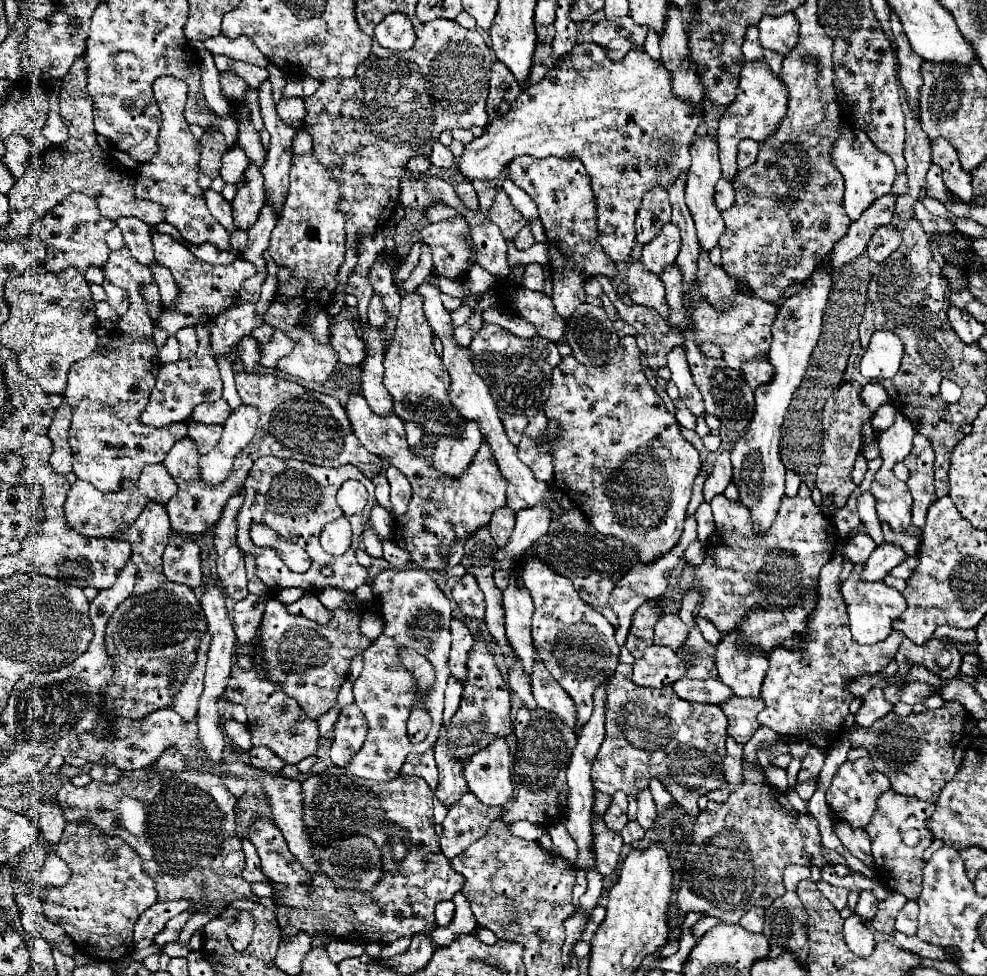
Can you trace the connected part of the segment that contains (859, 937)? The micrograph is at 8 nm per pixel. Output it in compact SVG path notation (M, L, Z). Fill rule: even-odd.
M856 914L844 920L844 940L848 942L848 948L860 958L870 956L875 947L870 928L866 924L860 924L860 918Z

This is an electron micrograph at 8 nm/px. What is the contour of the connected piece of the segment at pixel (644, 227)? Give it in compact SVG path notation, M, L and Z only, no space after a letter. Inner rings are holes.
M652 188L642 198L640 210L636 214L636 240L640 244L650 242L666 222L670 222L668 192L664 188Z

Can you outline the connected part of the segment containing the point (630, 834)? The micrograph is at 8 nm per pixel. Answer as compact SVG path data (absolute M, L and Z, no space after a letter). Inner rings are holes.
M628 822L624 826L624 830L620 832L620 836L624 838L624 844L632 844L632 842L644 838L644 828L638 822Z

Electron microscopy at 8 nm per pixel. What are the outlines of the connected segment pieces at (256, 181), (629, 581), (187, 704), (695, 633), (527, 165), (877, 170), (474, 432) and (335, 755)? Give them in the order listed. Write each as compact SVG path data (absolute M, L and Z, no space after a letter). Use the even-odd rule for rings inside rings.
M250 164L246 170L246 180L238 186L238 194L232 202L232 210L235 225L244 231L256 222L258 212L262 210L264 204L264 184L262 184L262 174L260 170Z
M690 516L690 518L684 522L682 540L672 548L672 552L664 554L660 560L656 560L656 564L650 564L650 566L646 566L646 568L638 564L634 570L630 570L630 572L614 586L614 590L612 590L612 594L610 594L610 608L612 608L612 610L616 612L616 616L618 616L618 626L616 626L614 638L616 638L616 644L618 644L620 648L622 648L624 642L626 642L626 634L628 634L628 628L630 628L630 622L632 622L634 612L646 602L646 596L654 598L654 594L662 596L662 594L666 592L666 588L668 588L668 578L666 578L664 572L672 572L672 570L678 566L680 556L684 554L684 550L688 548L688 544L694 542L694 540L696 540L696 518Z
M206 630L206 634L202 636L202 640L198 644L196 664L194 664L192 672L186 676L186 680L182 680L182 688L174 700L174 706L172 706L186 722L194 720L194 716L198 712L198 700L204 690L204 668L206 668L208 648L210 648L210 632Z
M698 626L690 628L690 634L680 648L680 656L686 664L686 676L700 678L700 680L718 678L714 654L716 650L702 638L702 632L698 630Z
M518 156L508 164L510 180L520 186L536 204L538 214L544 224L550 272L554 280L554 306L560 316L572 316L580 304L586 302L584 282L588 278L606 276L614 280L618 276L618 266L602 252L598 244L596 226L596 198L590 186L590 176L580 160L561 159L554 156L537 159L532 156ZM572 254L572 256L564 256Z
M848 120L842 124L842 134L840 138L834 142L832 148L832 162L834 166L838 166L838 172L844 178L844 210L852 220L858 220L858 216L878 198L890 192L892 184L894 184L894 162L890 160L890 156L886 156L882 150L874 148L874 142L870 138L866 138L866 134L858 128L854 128L854 124L850 124Z
M466 422L462 426L462 436L452 438L452 436L442 436L436 442L436 450L432 456L432 464L442 476L458 478L468 466L478 452L478 444L482 442L482 434L478 430L476 422Z
M356 704L342 708L340 718L334 726L334 740L330 746L330 760L336 766L346 766L350 758L362 748L366 740L368 724Z

